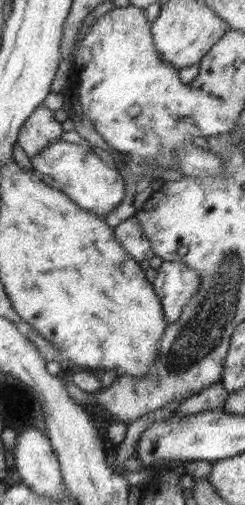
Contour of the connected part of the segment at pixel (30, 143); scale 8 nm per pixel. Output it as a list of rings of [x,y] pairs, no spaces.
[[[45,105],[38,106],[36,111],[27,118],[27,120],[22,124],[21,130],[18,134],[17,143],[23,148],[23,150],[30,156],[39,154],[46,146],[49,146],[55,140],[61,139],[61,123],[59,123],[55,117],[53,117],[54,112],[51,111]]]

